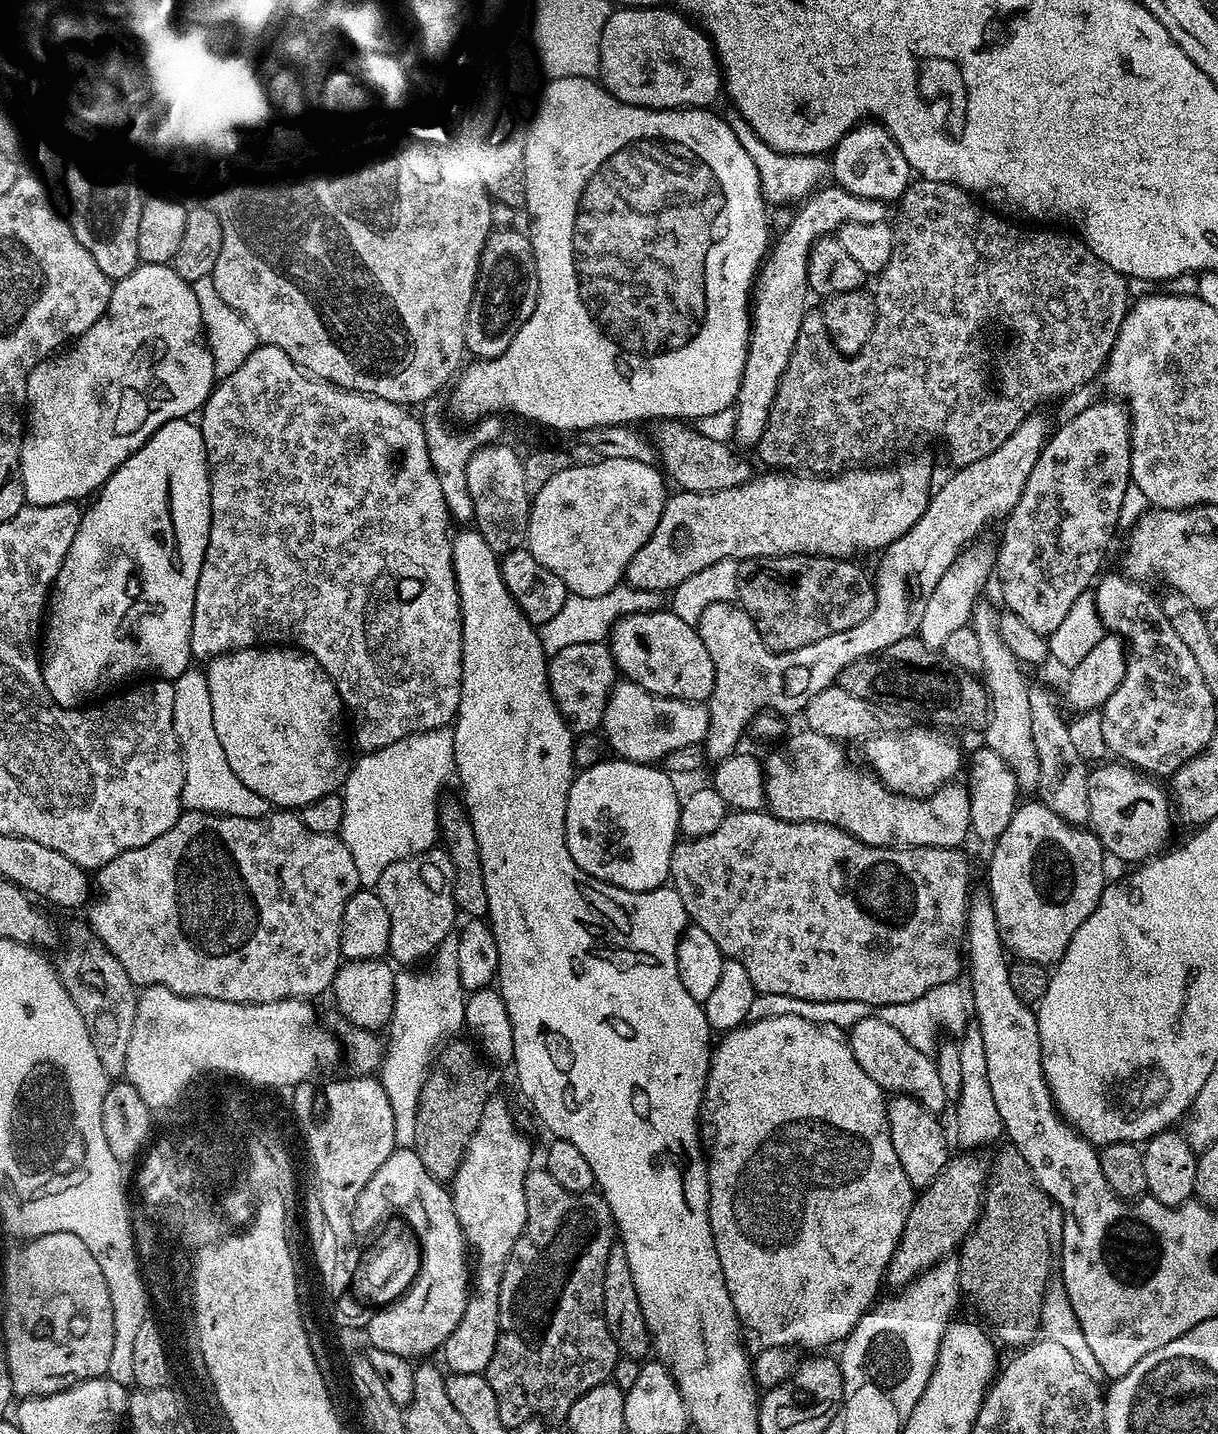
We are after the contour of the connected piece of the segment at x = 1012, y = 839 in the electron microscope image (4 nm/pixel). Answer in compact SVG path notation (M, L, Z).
M1042 802L1035 803L1021 803L1017 807L1013 817L1010 818L1006 830L1003 830L1001 836L991 845L992 857L988 860L988 885L986 885L986 891L992 898L992 905L998 918L998 930L1000 931L1000 937L1002 938L1005 949L1013 957L1019 958L1021 961L1038 963L1045 966L1055 966L1060 963L1061 958L1066 954L1066 950L1070 946L1070 940L1074 938L1074 932L1078 930L1078 926L1082 926L1082 922L1086 922L1086 918L1090 918L1090 914L1096 909L1098 902L1102 898L1106 887L1106 879L1104 880L1106 849L1102 846L1102 842L1096 836L1095 832L1084 826L1070 825L1062 817L1059 817L1058 814L1054 814L1054 810L1050 810L1050 806L1046 806Z

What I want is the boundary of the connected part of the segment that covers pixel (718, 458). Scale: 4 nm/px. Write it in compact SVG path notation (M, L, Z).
M658 420L651 428L650 439L659 467L671 483L673 480L677 484L677 489L698 494L730 490L747 483L754 475L754 469L739 456L739 451L731 452L725 441L706 438L683 420Z

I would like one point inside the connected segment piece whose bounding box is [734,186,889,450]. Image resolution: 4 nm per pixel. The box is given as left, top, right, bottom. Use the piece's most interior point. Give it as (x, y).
(781, 294)

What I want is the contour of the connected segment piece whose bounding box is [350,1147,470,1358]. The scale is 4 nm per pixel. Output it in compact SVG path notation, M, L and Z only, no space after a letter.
M397 1147L396 1151L378 1166L374 1178L362 1186L362 1194L350 1206L350 1210L356 1215L356 1228L370 1228L372 1224L384 1222L389 1214L396 1214L416 1232L420 1242L420 1269L416 1279L409 1285L399 1299L394 1300L382 1310L383 1316L371 1319L366 1329L366 1340L371 1347L378 1350L390 1350L399 1356L428 1358L432 1351L443 1349L446 1338L454 1334L454 1328L460 1320L465 1319L468 1308L468 1296L470 1300L470 1256L466 1251L464 1228L458 1222L458 1214L454 1210L451 1191L441 1181L435 1180L422 1162L422 1158L416 1153L415 1147Z

